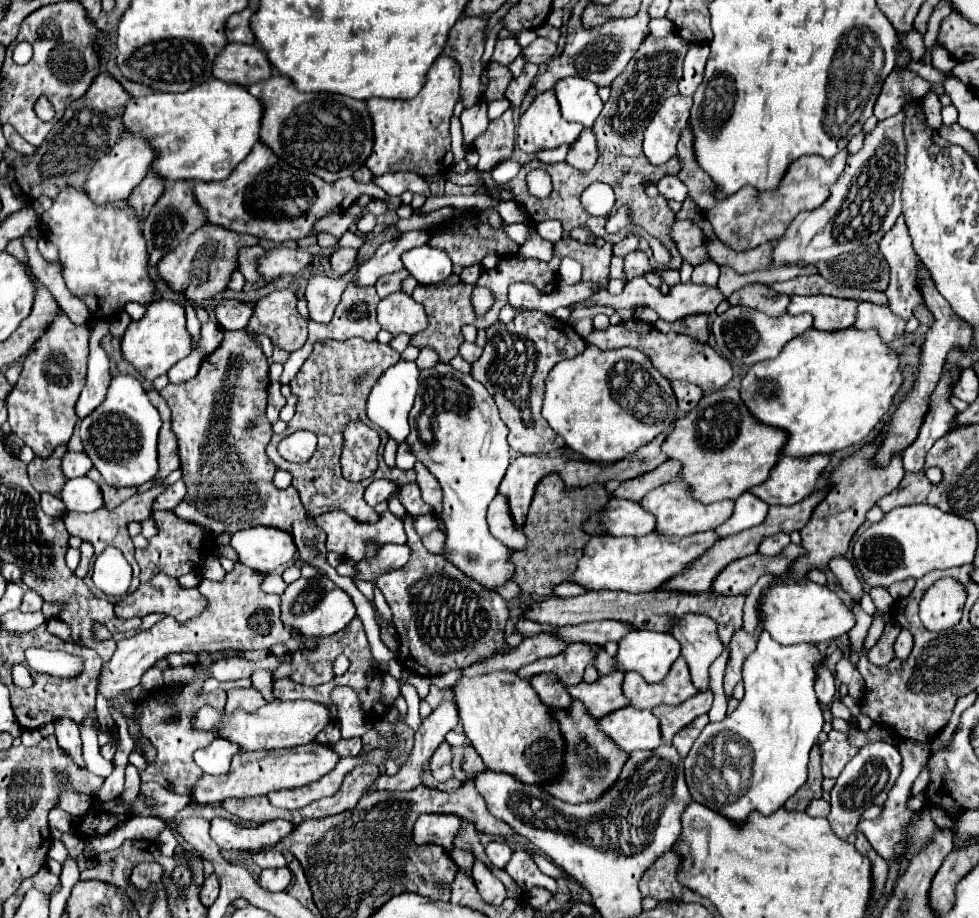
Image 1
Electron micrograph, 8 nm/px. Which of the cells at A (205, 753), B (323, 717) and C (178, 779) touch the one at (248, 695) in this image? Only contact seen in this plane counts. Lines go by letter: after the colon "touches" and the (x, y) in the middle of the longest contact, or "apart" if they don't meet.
A: apart
B: touches (244, 710)
C: touches (225, 700)

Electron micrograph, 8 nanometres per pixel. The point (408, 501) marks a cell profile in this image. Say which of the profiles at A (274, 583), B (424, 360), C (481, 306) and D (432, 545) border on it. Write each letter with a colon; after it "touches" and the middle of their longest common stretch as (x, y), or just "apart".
A: apart
B: apart
C: apart
D: apart

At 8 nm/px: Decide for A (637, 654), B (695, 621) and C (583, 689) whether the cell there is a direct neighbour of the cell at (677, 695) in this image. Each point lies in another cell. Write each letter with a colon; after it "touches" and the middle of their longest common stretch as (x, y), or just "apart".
A: touches (648, 680)
B: touches (690, 673)
C: touches (623, 691)

